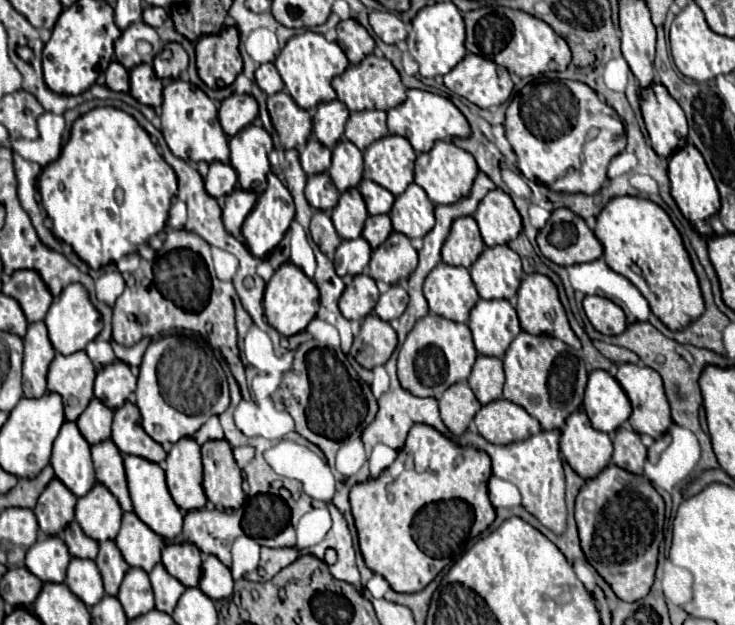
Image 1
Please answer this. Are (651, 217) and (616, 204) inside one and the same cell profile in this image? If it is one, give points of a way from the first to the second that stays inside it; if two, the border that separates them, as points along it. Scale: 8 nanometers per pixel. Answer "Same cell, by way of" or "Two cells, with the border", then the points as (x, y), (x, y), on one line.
Same cell, by way of (648, 214)

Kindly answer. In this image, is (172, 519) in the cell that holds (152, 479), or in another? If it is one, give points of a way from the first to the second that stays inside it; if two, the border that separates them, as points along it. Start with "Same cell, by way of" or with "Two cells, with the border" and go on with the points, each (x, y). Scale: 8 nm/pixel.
Same cell, by way of (159, 499)

